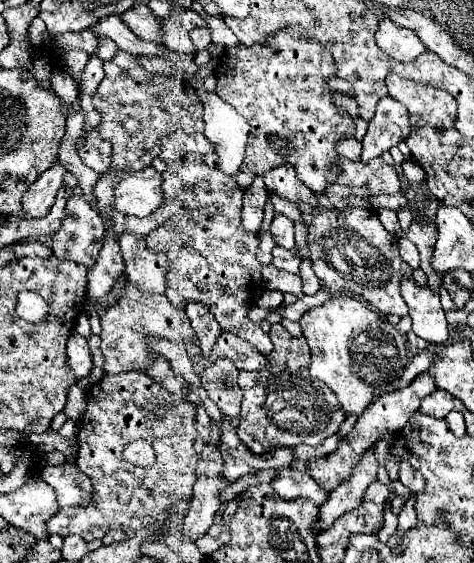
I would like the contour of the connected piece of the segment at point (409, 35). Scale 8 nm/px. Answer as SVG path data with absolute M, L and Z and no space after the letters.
M383 19L379 23L375 41L381 51L385 51L387 55L391 55L393 59L399 59L399 61L413 61L421 53L425 53L425 45L417 37L417 33L411 29L399 27L391 19Z

